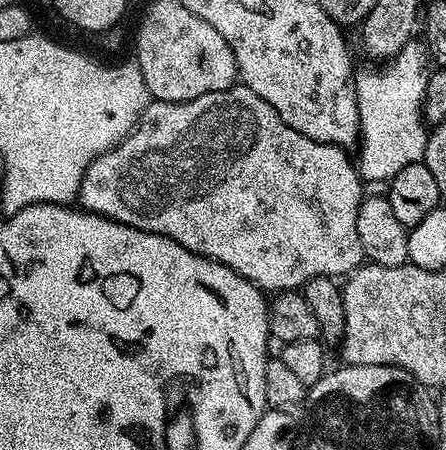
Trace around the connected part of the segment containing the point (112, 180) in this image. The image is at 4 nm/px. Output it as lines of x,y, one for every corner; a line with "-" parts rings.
232,86
183,104
148,103
130,136
89,165
77,200
86,211
125,217
135,228
167,236
191,252
229,266
258,288
272,288
270,291
278,294
300,287
295,268
307,276
320,275
315,256
321,255
327,244
356,251
355,222
365,191
352,157
350,160
343,152
338,144
322,144
293,130
253,90

